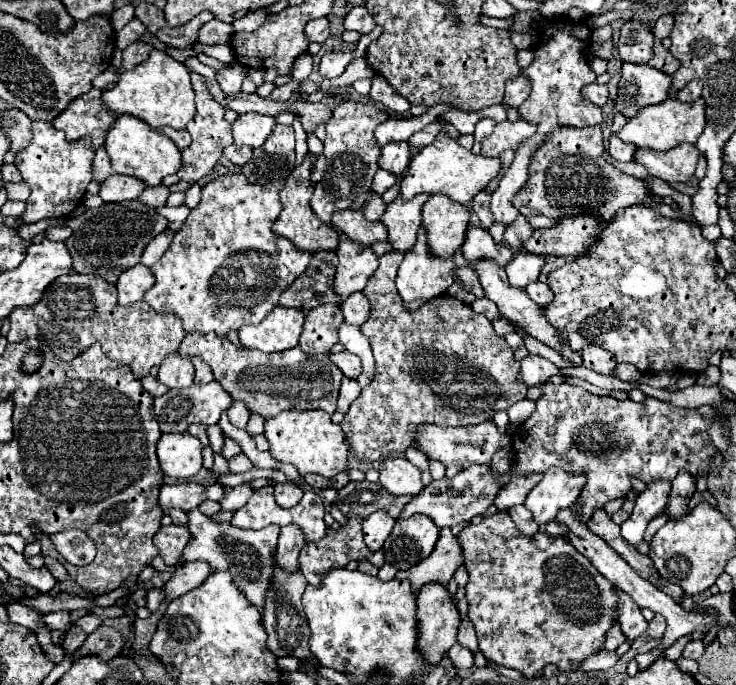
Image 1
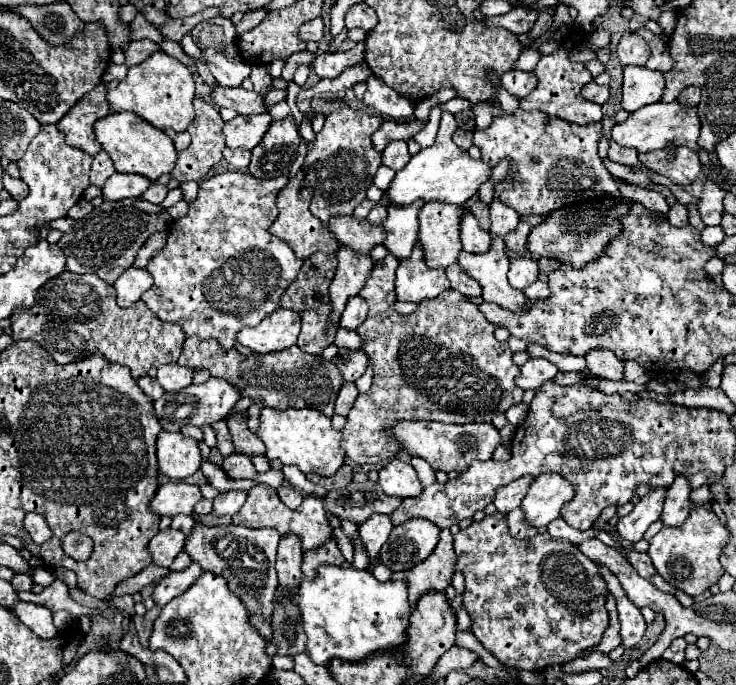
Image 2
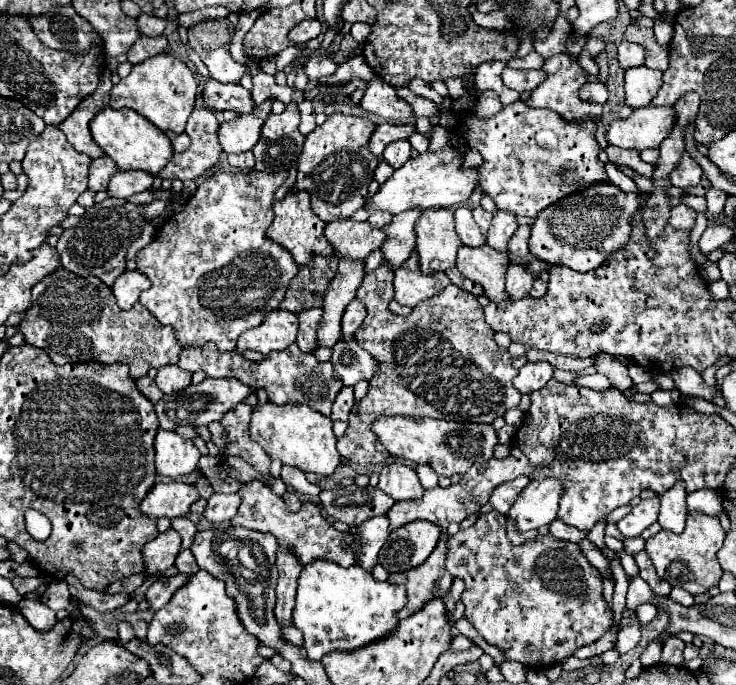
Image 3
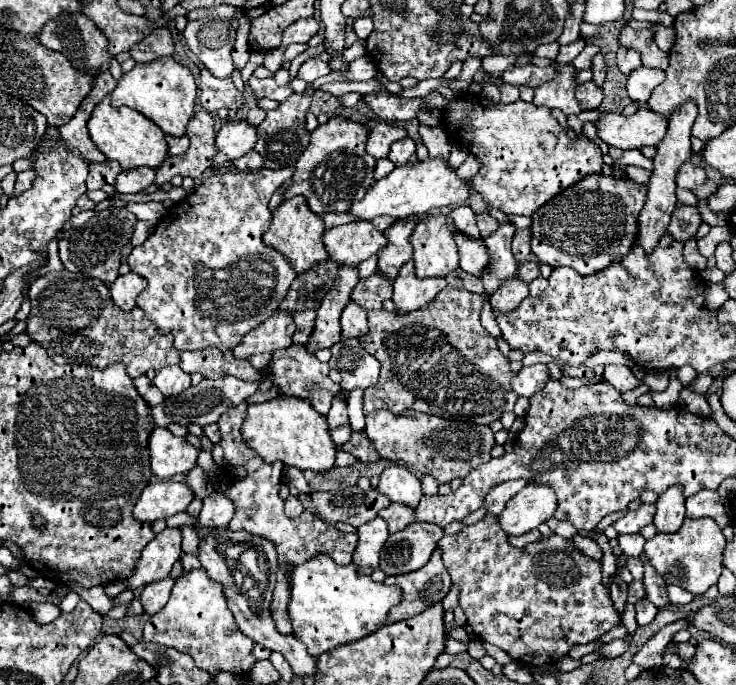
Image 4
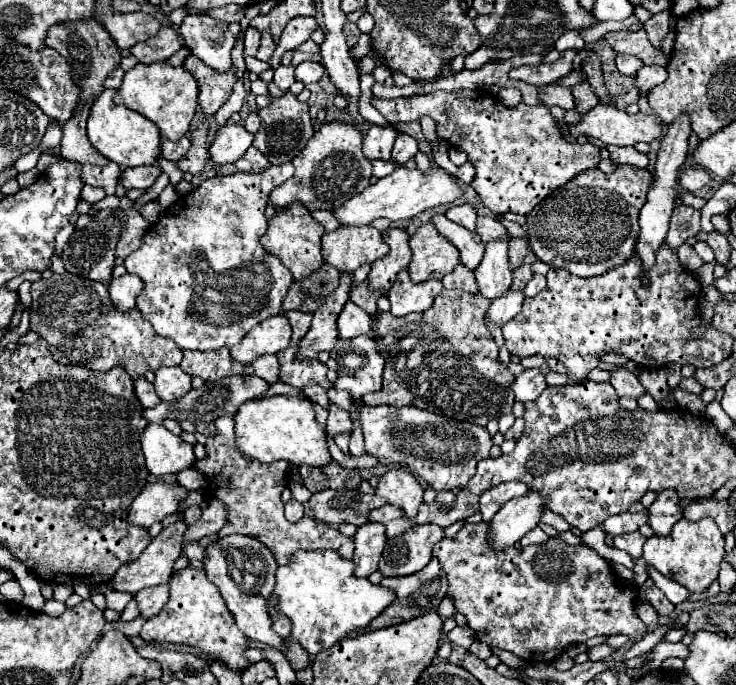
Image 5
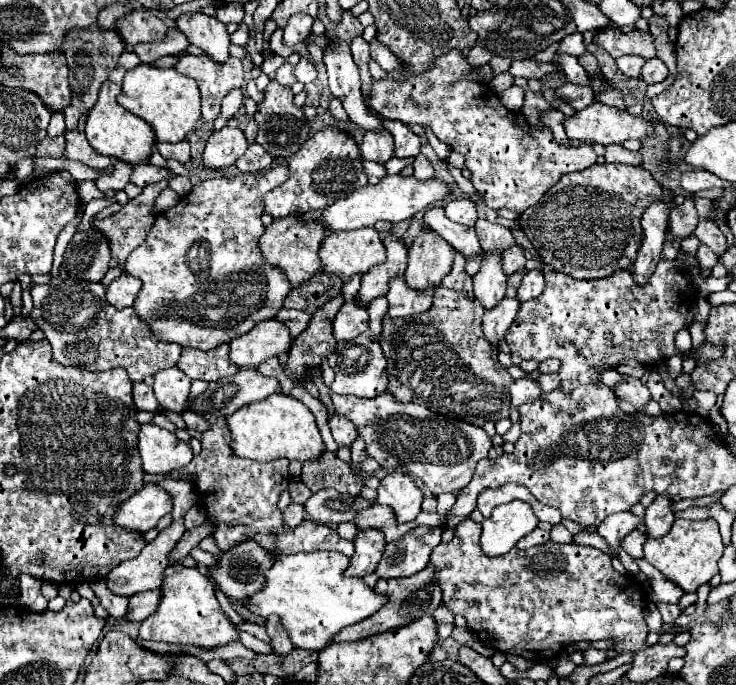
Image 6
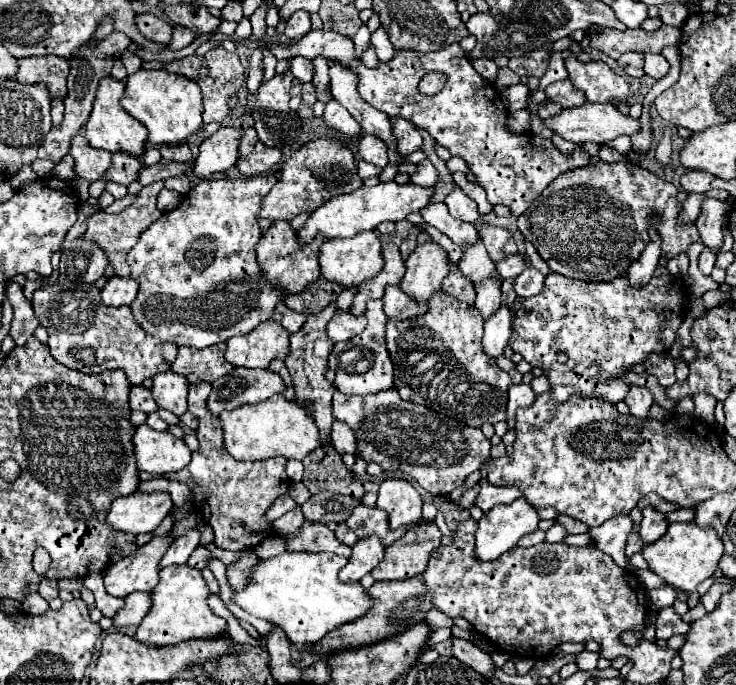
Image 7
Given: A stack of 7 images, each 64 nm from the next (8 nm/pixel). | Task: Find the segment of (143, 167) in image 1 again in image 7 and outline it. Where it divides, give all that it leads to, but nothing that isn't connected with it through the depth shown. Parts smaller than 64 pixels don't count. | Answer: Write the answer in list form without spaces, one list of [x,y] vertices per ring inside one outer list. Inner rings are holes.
[[[106,76],[104,80],[100,80],[94,108],[92,108],[92,114],[86,122],[86,138],[94,148],[102,148],[108,152],[122,150],[122,152],[128,152],[134,156],[142,156],[148,132],[138,120],[132,120],[132,116],[128,116],[128,112],[124,112],[124,108],[120,108],[120,96],[124,94],[124,88],[126,88],[126,84],[112,78],[112,76]]]

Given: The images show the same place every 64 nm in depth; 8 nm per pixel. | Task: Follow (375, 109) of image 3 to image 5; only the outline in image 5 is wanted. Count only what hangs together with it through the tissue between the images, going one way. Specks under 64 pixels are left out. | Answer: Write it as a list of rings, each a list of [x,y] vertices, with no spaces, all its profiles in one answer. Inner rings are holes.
[[[454,90],[414,94],[410,98],[372,98],[372,106],[390,122],[414,122],[430,116],[444,142],[468,154],[468,162],[476,168],[472,188],[482,198],[484,206],[496,214],[516,212],[528,214],[552,190],[568,182],[578,172],[596,168],[600,162],[600,148],[584,142],[566,142],[546,106],[506,108],[498,104],[496,96],[480,90]]]

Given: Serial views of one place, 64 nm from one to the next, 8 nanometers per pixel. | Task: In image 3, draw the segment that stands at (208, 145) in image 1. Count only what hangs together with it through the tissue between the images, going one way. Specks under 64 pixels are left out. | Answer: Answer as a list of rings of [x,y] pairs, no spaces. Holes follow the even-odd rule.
[[[196,106],[186,124],[186,134],[192,140],[190,148],[182,154],[174,154],[174,158],[164,166],[158,176],[198,180],[208,168],[218,162],[218,154],[222,152],[218,144],[218,126],[218,116],[212,110]]]

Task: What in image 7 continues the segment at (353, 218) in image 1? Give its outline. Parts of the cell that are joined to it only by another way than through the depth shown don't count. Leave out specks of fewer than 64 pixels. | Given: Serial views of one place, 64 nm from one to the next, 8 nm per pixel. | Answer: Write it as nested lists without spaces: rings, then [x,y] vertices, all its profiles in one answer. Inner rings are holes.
[[[360,232],[354,238],[346,240],[328,240],[320,248],[320,268],[322,278],[334,280],[342,288],[360,288],[366,280],[374,278],[380,268],[384,266],[382,254],[380,254],[380,240],[376,232]]]

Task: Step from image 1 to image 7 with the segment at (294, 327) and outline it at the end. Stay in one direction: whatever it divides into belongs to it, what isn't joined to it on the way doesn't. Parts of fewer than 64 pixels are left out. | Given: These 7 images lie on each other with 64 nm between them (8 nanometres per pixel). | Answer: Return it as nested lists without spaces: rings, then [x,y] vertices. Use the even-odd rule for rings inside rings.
[[[268,320],[256,326],[250,334],[228,340],[224,360],[228,360],[232,366],[268,368],[272,360],[284,360],[288,356],[288,336],[290,332],[286,332],[274,320]]]

